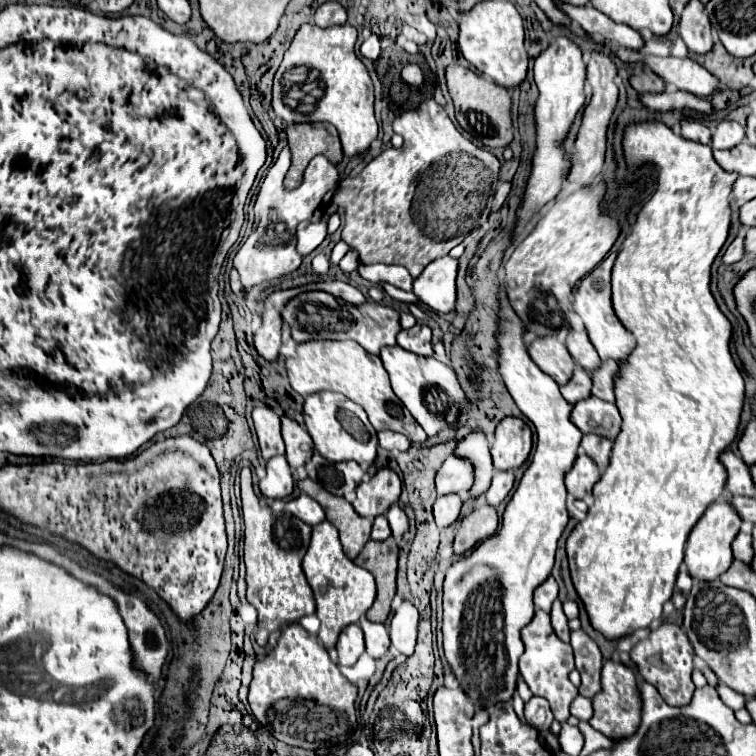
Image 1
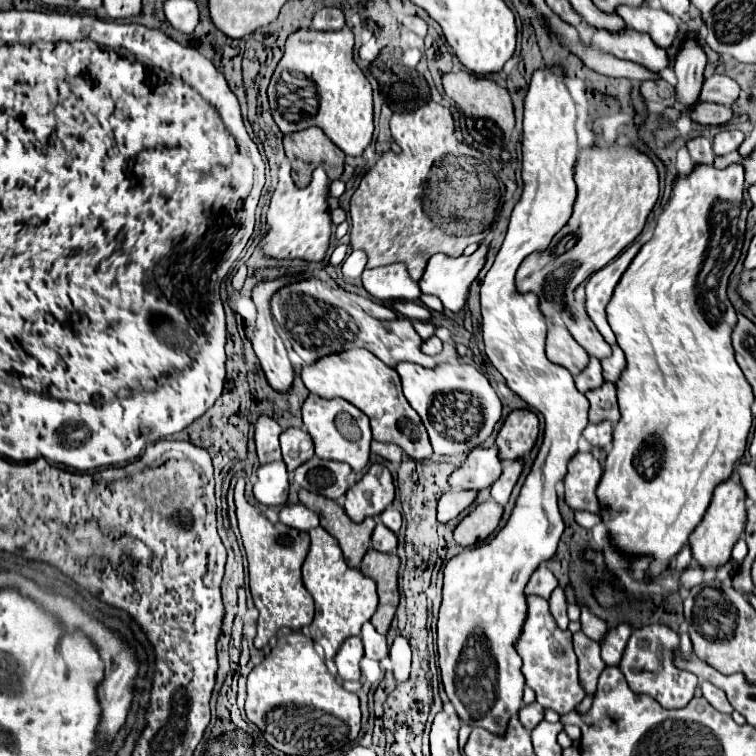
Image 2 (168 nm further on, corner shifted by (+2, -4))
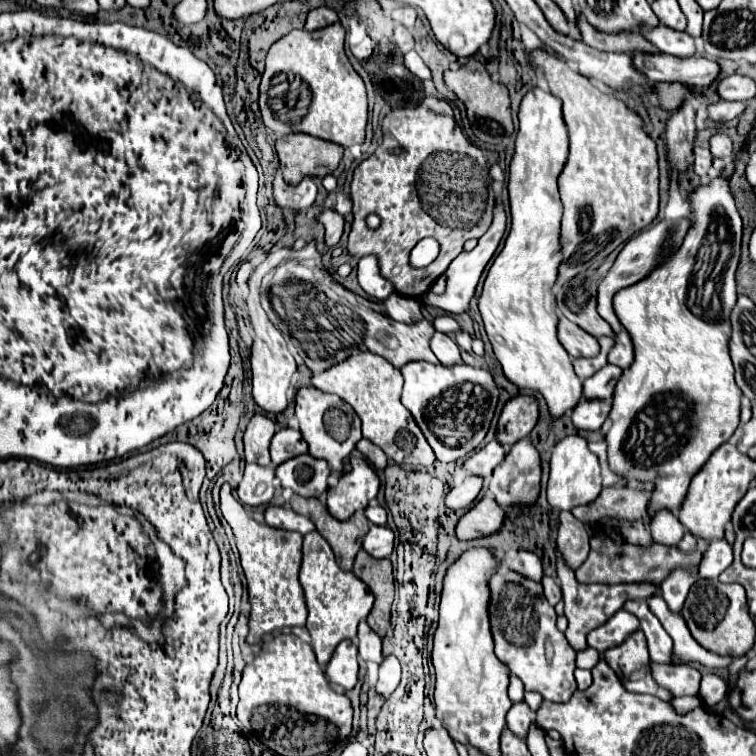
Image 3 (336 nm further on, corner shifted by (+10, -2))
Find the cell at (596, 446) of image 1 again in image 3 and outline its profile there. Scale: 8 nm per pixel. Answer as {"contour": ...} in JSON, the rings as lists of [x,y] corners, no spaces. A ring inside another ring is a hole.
{"contour":[[[583,400],[577,404],[577,408],[571,412],[573,424],[579,430],[601,430],[605,418],[609,414],[609,402],[597,402],[597,400]]]}

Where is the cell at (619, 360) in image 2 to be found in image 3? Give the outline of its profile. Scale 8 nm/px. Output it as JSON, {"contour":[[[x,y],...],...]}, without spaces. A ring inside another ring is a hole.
{"contour":[[[625,330],[613,334],[615,334],[615,344],[607,356],[607,362],[619,368],[629,368],[629,364],[633,362],[633,346],[629,344],[629,336],[625,336]]]}

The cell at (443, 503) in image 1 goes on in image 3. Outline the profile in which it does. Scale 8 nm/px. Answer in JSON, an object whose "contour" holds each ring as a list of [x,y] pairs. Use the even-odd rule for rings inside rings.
{"contour":[[[467,476],[461,484],[457,484],[447,496],[445,496],[445,506],[451,510],[465,510],[473,504],[477,498],[479,490],[483,486],[483,480],[477,476]]]}

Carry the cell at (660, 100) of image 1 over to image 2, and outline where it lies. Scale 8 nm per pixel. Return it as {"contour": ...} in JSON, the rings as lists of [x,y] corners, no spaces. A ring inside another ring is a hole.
{"contour":[[[699,102],[693,110],[687,112],[687,116],[693,122],[699,122],[699,124],[721,126],[721,124],[727,124],[733,118],[733,108],[731,106],[713,104],[713,102]]]}

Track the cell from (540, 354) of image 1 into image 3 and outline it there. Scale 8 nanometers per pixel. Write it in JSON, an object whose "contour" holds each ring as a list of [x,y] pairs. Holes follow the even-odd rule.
{"contour":[[[559,318],[557,338],[571,358],[591,358],[599,352],[597,338],[589,336],[587,332],[581,332],[581,328],[577,328],[573,322],[565,318]]]}

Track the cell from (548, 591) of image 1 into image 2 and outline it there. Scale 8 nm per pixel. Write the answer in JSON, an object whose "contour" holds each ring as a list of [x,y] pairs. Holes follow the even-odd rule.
{"contour":[[[541,564],[539,570],[531,574],[529,584],[525,586],[525,594],[537,594],[541,598],[549,598],[555,588],[557,588],[557,578],[545,564]]]}

